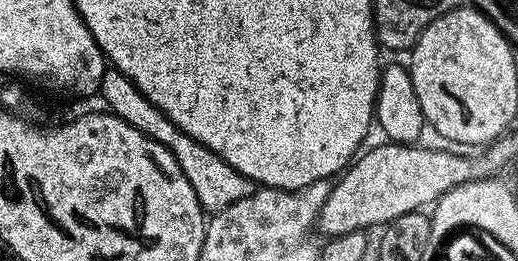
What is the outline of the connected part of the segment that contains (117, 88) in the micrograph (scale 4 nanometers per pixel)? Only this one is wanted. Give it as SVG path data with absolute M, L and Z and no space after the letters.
M105 71L100 83L99 95L104 96L105 102L109 104L105 105L113 116L122 118L143 136L148 136L154 142L166 146L166 150L170 150L170 154L174 154L182 174L186 174L186 182L190 182L190 186L194 186L194 194L205 213L215 214L220 209L238 202L243 196L249 196L254 190L252 181L246 179L238 170L234 170L234 166L230 166L225 160L218 158L218 154L214 154L209 148L202 146L202 142L190 138L190 134L186 134L178 126L174 126L174 122L170 122L170 118L166 118L166 114L162 110L158 110L158 106L149 102L133 86L131 80L121 72Z

